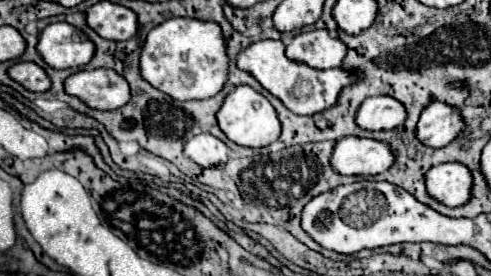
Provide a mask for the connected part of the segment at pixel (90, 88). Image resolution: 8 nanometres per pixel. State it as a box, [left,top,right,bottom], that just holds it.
[66,69,130,111]

